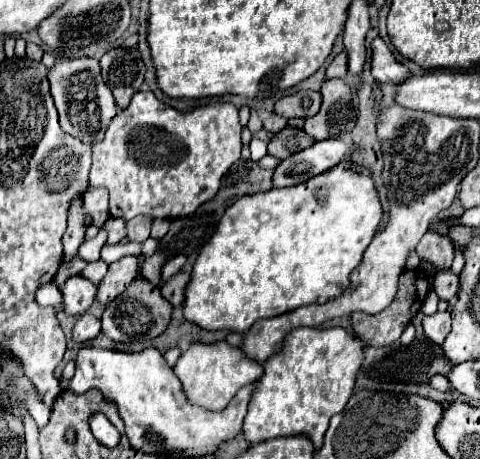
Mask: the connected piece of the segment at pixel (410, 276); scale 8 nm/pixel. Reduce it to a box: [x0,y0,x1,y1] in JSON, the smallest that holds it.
[351,269,431,347]

